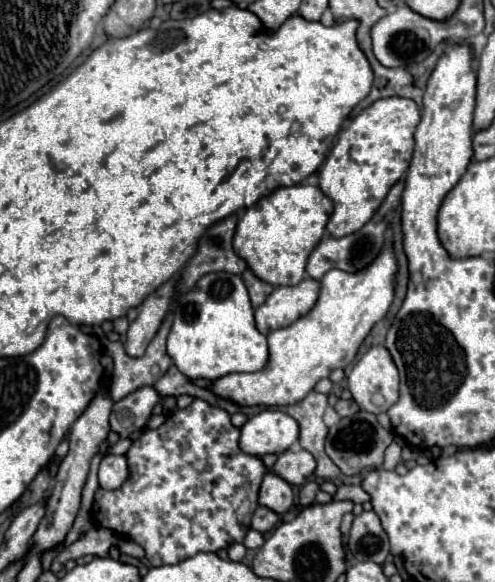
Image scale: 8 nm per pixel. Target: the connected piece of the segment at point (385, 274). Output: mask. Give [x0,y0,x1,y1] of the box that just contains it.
[210,247,396,407]

